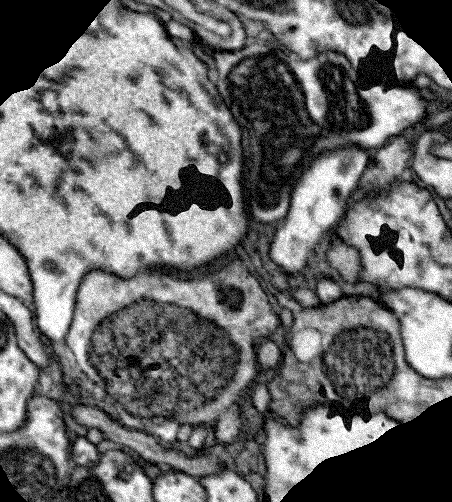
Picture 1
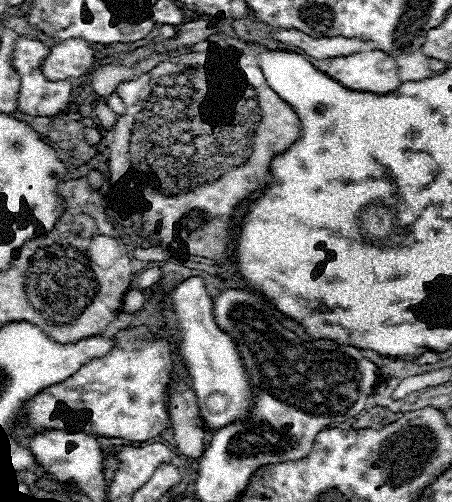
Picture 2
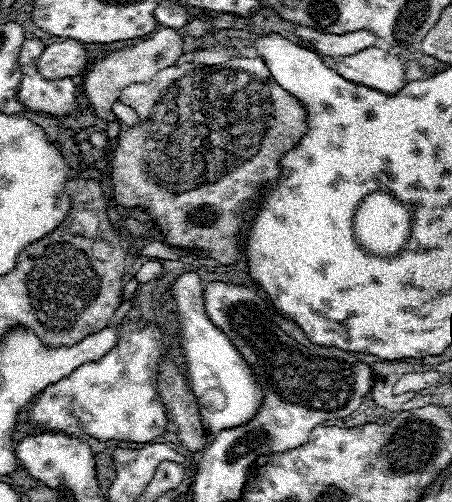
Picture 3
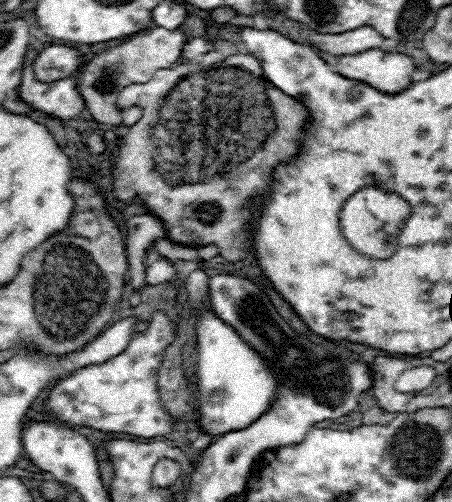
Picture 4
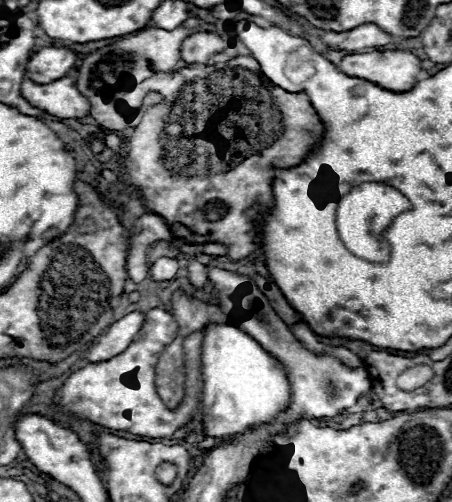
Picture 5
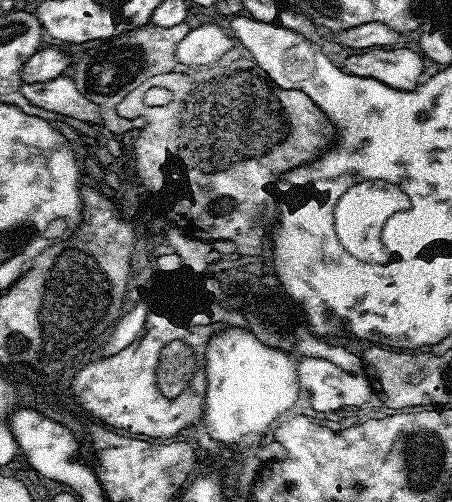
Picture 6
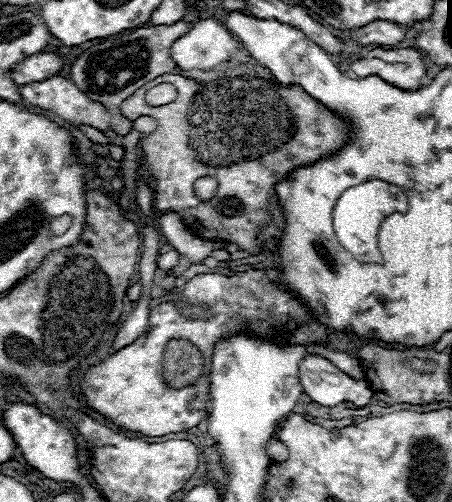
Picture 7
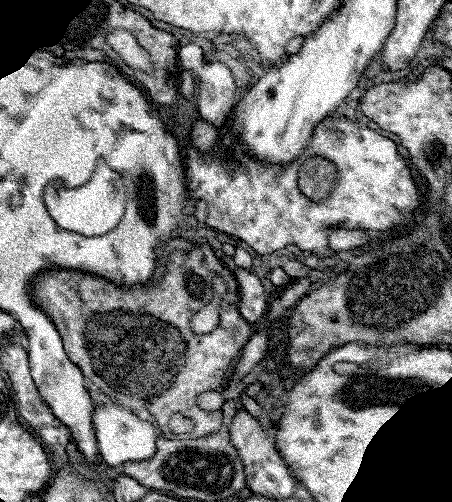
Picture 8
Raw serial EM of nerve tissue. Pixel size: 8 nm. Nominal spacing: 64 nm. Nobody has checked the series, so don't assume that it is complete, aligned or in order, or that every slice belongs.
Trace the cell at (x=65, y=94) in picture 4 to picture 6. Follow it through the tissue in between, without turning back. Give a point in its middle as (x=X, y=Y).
(x=59, y=95)

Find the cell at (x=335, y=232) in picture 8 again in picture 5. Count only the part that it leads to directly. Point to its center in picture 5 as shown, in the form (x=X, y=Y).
(x=125, y=332)

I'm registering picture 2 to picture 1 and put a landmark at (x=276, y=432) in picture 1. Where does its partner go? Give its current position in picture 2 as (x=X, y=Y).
(x=56, y=172)

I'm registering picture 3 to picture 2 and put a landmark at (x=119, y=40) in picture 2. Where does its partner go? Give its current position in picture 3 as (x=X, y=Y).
(x=121, y=40)

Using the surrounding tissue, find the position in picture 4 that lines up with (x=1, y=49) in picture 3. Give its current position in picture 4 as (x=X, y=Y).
(x=1, y=51)

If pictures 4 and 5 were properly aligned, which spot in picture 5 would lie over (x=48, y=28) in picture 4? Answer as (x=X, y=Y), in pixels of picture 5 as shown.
(x=48, y=28)

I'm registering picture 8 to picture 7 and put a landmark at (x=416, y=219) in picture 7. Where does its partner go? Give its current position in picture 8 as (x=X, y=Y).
(x=45, y=166)

